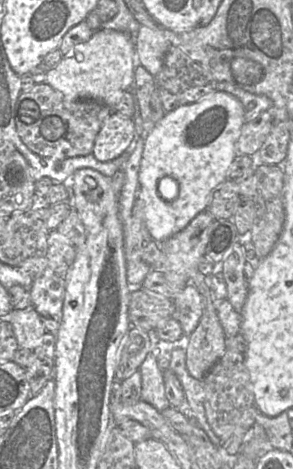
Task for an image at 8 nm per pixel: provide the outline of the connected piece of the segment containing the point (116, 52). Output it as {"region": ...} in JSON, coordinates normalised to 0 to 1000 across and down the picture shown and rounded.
{"region":[[[341,62],[311,81],[259,94],[157,156],[157,177],[232,209],[338,215],[389,228],[433,194],[454,196],[468,134],[461,87],[430,70]]]}

